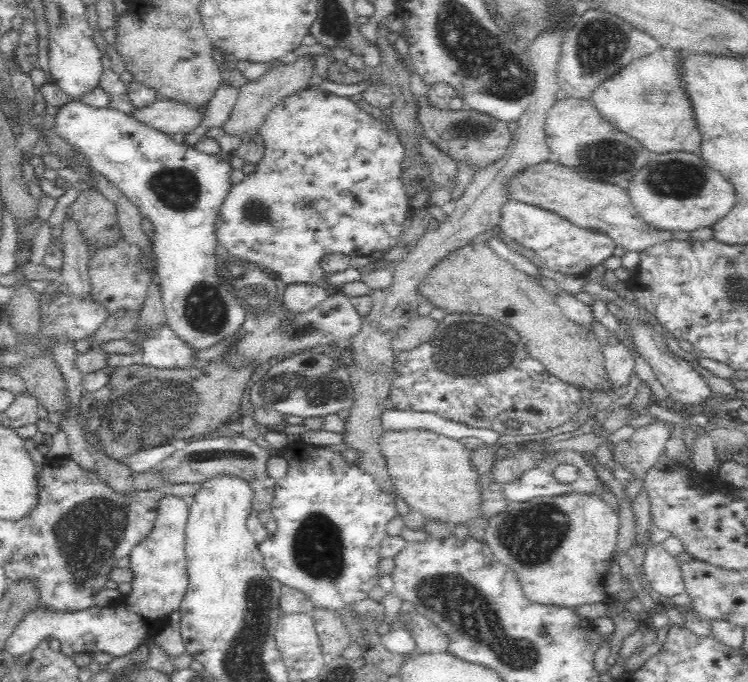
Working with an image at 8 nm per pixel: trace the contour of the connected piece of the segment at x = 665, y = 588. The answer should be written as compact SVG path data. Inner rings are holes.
M655 543L648 547L643 570L650 588L665 600L685 592L685 584L677 560L666 552L666 545Z

